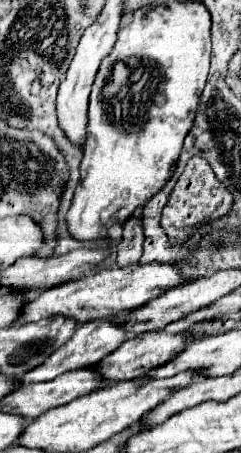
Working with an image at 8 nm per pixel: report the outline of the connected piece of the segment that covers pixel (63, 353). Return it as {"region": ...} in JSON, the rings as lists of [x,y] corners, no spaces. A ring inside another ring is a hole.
{"region":[[[94,320],[94,324],[84,324],[82,328],[76,328],[74,334],[68,338],[68,342],[64,346],[56,348],[40,366],[36,366],[34,370],[20,376],[18,386],[36,384],[36,382],[44,382],[44,380],[54,380],[56,376],[60,376],[64,372],[94,366],[94,364],[98,364],[98,360],[102,360],[104,356],[114,352],[114,348],[118,348],[124,340],[126,340],[126,332],[122,332],[120,324],[112,324],[110,320]]]}

